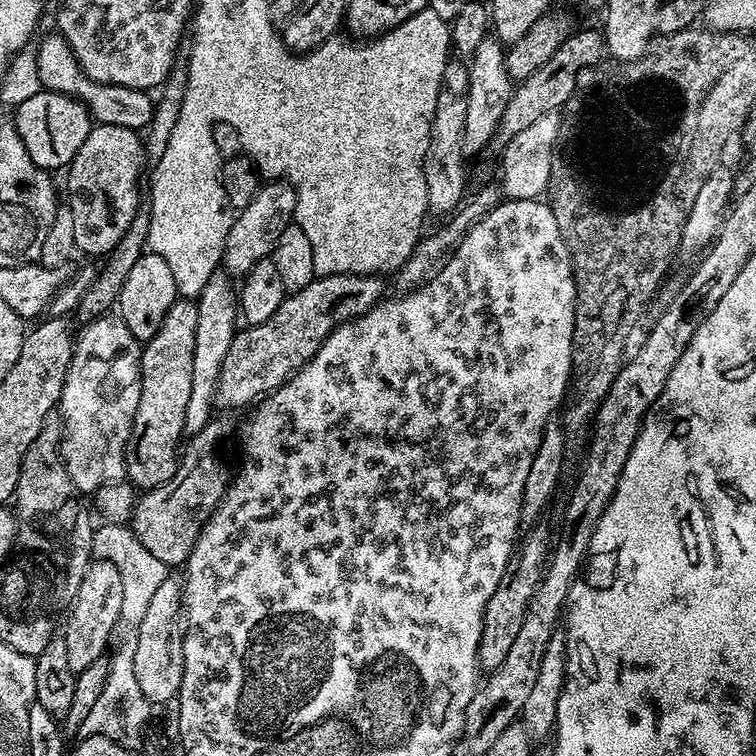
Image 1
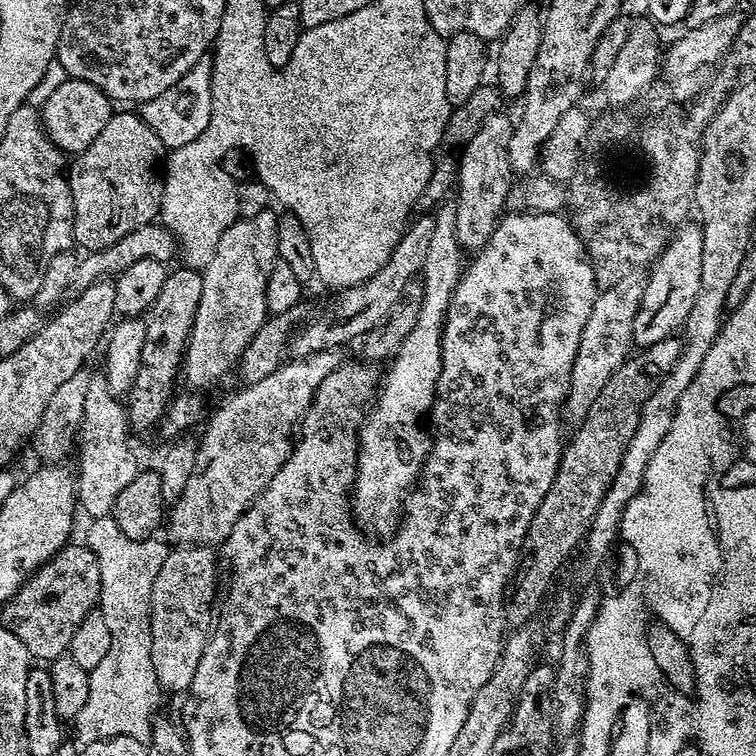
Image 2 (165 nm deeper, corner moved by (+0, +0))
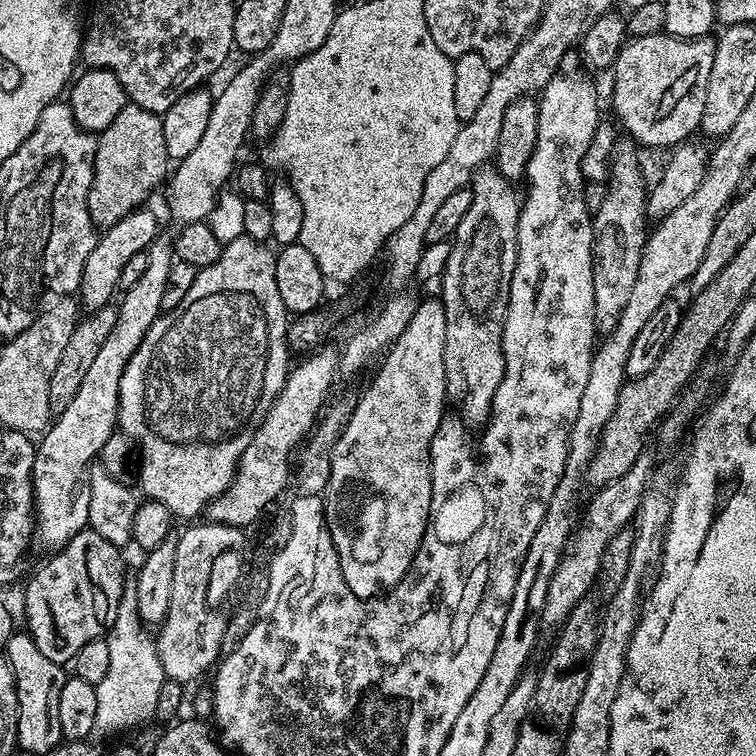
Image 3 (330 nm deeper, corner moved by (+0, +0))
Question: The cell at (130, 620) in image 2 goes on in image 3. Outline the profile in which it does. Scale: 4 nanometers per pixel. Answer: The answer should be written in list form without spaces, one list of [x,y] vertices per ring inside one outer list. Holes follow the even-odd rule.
[[[125,587],[119,604],[115,605],[105,640],[109,647],[110,663],[102,682],[96,685],[98,698],[93,733],[110,734],[122,730],[146,716],[151,717],[158,700],[158,692],[166,679],[155,643],[144,634],[145,627],[138,614],[135,587]]]

